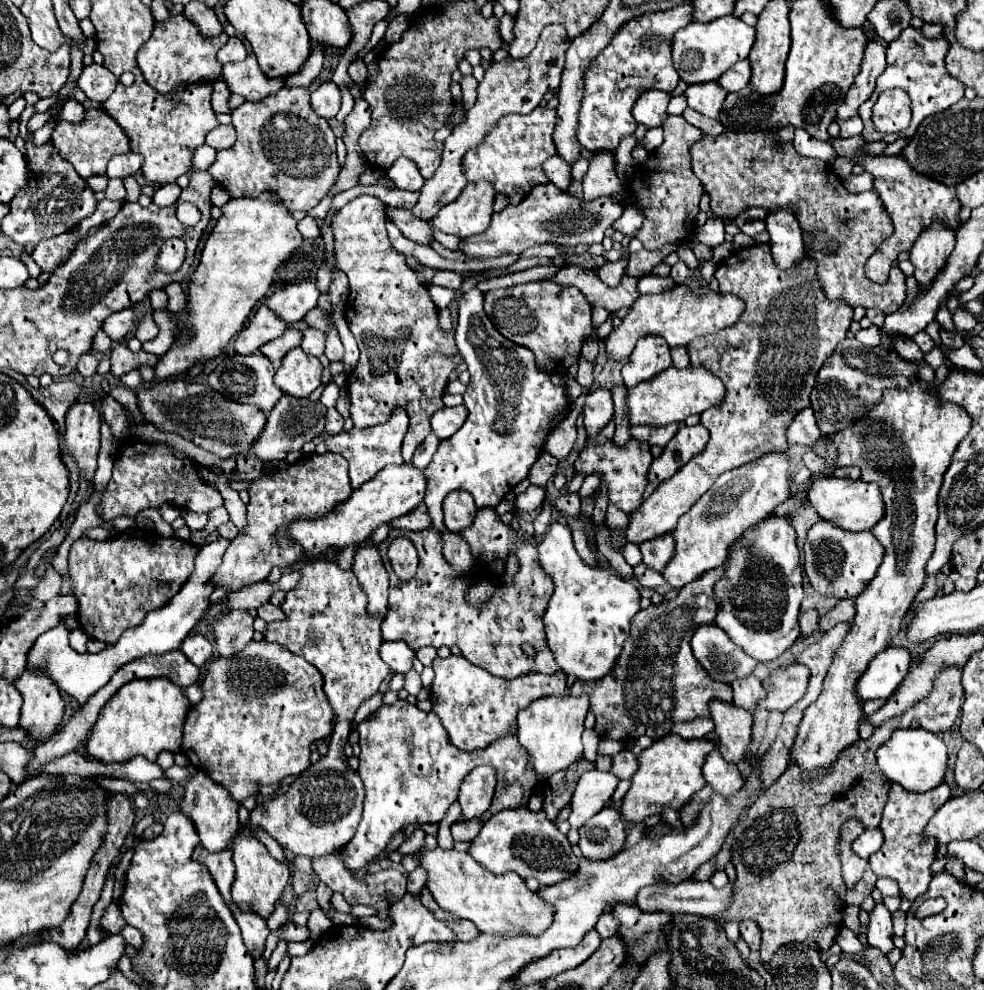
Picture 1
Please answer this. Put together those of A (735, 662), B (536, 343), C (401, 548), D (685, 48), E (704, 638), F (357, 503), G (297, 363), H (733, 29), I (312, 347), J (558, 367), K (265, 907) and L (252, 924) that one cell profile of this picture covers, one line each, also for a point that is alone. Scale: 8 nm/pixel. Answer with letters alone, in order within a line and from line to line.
A E
B J
C
D H
F
G
I
K
L

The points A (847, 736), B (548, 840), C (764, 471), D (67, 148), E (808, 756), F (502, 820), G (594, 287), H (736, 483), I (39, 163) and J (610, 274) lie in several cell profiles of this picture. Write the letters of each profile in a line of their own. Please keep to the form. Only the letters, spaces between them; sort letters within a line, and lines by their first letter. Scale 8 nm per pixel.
A E
B F
C H
D
G
I
J

